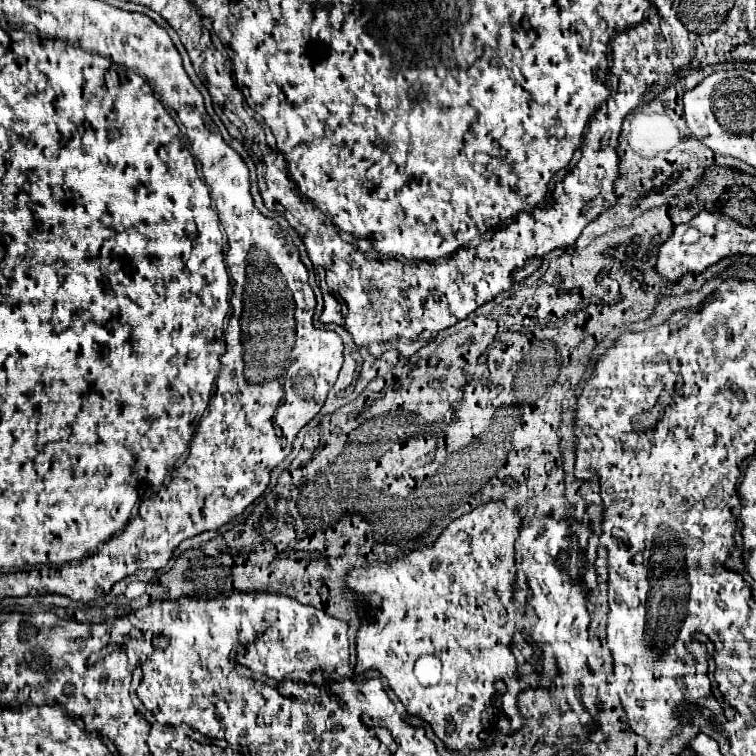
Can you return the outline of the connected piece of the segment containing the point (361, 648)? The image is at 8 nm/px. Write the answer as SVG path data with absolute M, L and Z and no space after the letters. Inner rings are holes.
M492 501L454 519L432 547L422 547L392 563L364 565L348 573L348 583L358 595L358 613L362 619L356 637L358 661L354 671L382 671L406 711L428 721L436 737L444 741L448 749L464 755L480 747L480 731L488 723L496 723L500 715L508 717L512 729L522 727L522 717L516 709L516 695L522 687L518 683L516 659L510 653L510 639L516 623L516 607L512 601L514 541L518 537L520 521L522 519L514 509ZM424 653L436 655L442 661L441 679L430 687L420 685L412 673L414 661Z

